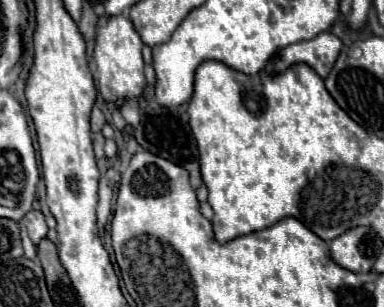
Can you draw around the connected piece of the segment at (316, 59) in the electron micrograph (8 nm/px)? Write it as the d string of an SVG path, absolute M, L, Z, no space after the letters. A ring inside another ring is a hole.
M319 33L309 41L299 41L287 45L279 51L277 59L273 61L273 71L283 71L295 63L307 63L317 71L319 77L327 77L335 65L335 59L341 51L341 39L333 33Z

